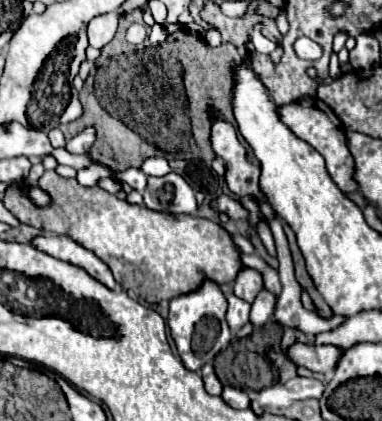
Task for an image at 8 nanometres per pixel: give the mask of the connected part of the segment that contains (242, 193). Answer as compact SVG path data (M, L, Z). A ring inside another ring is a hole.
M215 120L211 128L211 144L219 158L225 162L225 180L229 190L241 200L241 204L251 212L251 224L259 222L259 206L251 200L253 196L263 198L257 182L259 182L259 166L251 164L245 158L245 148L237 140L235 128L225 120Z

